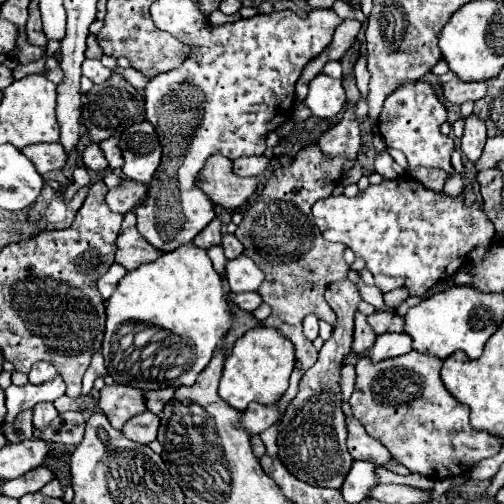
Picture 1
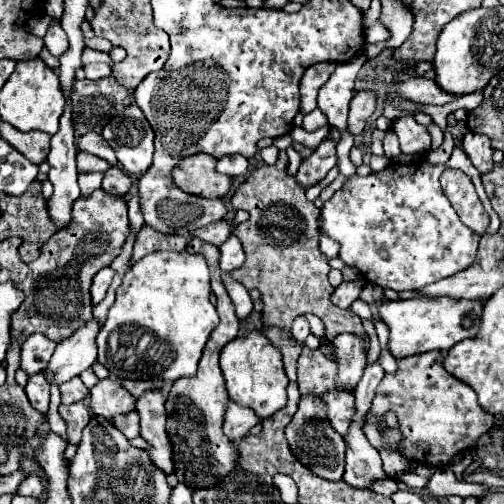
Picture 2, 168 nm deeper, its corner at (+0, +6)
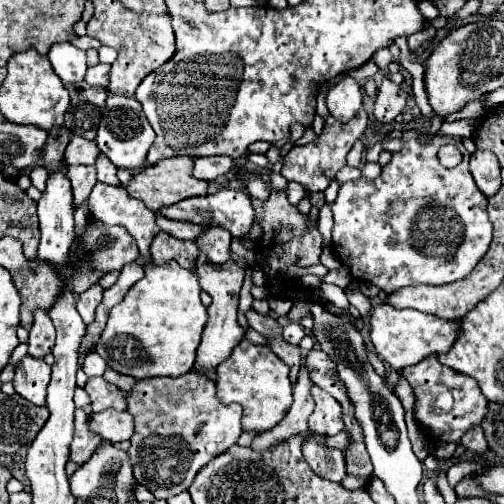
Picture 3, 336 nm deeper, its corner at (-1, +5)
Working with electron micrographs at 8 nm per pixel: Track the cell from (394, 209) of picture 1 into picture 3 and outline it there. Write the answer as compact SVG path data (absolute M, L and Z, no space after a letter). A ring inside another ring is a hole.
M405 129L401 137L405 141L405 147L393 153L391 163L383 167L381 175L373 181L359 177L357 181L343 183L339 187L335 203L331 205L335 219L333 247L339 255L341 265L349 269L355 281L377 285L385 293L393 293L407 285L419 283L445 285L459 281L475 269L493 239L493 225L489 223L487 213L487 197L477 191L477 185L469 173L469 151L455 137L439 135L433 139L433 143L421 145L417 141L419 135L419 129ZM449 143L463 153L463 161L453 169L443 167L437 159L437 151Z

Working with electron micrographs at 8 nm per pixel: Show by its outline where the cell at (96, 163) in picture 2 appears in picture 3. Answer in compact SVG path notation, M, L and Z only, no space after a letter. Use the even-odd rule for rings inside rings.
M75 165L67 169L67 177L71 181L73 201L77 207L89 197L93 185L97 183L97 171L93 171L93 165Z

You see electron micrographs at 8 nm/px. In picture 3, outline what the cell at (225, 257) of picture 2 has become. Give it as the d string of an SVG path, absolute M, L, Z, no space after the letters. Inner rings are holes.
M205 227L205 231L197 237L197 247L215 265L223 265L227 261L233 261L229 243L231 243L231 233L221 227Z

